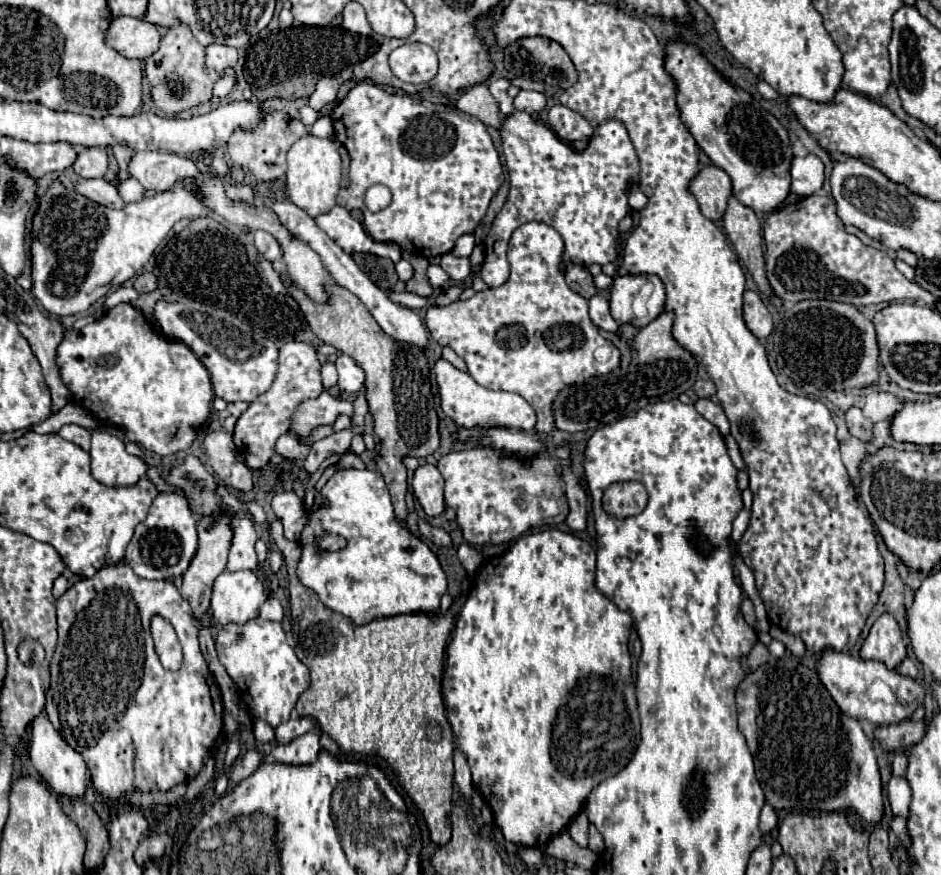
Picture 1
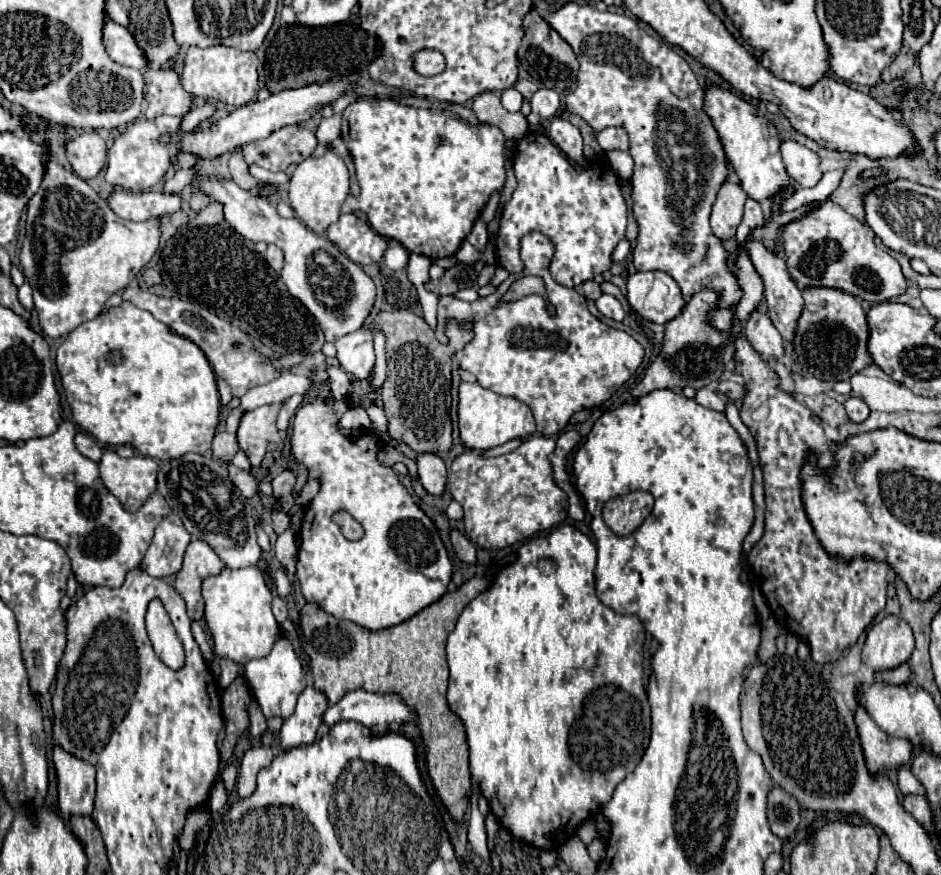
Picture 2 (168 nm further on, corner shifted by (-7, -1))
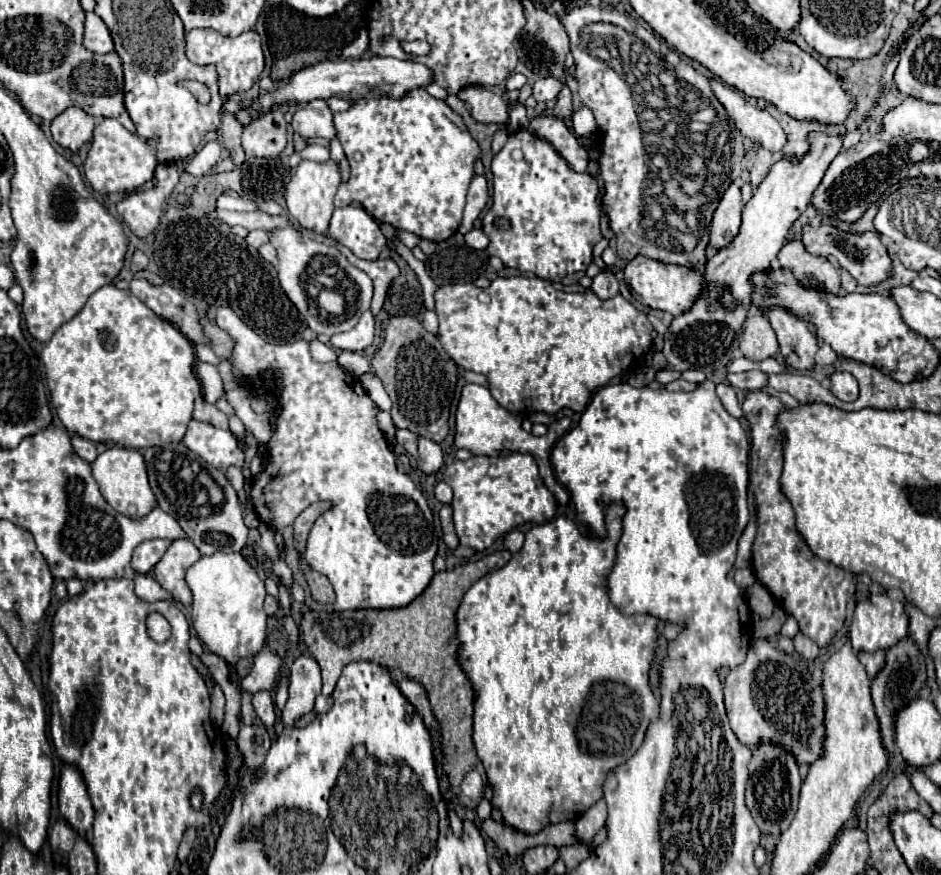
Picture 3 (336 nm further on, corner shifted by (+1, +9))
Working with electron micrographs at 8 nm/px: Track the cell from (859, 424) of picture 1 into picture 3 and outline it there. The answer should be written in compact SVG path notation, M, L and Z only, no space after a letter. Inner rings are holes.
M834 372L830 376L830 384L832 384L832 394L838 396L844 402L854 402L858 398L858 382L852 374L848 372Z

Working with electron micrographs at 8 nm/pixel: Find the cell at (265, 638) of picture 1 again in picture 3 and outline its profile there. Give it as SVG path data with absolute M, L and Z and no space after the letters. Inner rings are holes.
M264 646L254 658L252 672L244 680L240 680L240 688L250 694L258 690L270 690L276 676L280 674L280 664L282 660L274 652L270 652L268 646Z

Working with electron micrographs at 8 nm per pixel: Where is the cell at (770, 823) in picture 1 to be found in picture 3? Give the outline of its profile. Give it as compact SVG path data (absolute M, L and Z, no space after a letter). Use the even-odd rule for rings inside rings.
M760 742L752 750L752 760L748 764L750 778L746 782L746 806L764 834L778 836L782 834L790 822L794 820L796 808L798 808L798 796L800 796L800 768L782 746L774 746L774 742Z

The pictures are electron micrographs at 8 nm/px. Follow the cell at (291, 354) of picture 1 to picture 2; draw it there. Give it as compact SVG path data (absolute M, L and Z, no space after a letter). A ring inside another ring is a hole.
M284 402L260 406L242 416L238 426L238 444L248 456L252 466L260 466L270 442L280 442L280 430L276 428L276 418Z

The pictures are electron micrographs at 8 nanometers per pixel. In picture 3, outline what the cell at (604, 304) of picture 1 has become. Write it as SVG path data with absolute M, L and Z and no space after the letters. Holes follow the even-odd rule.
M600 272L594 280L592 280L592 290L598 298L606 300L618 294L618 280L612 272Z

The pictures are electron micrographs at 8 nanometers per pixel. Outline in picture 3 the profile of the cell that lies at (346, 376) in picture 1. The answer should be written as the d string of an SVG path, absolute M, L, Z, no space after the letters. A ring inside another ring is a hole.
M370 310L362 314L360 322L350 330L350 332L340 332L334 334L330 344L342 352L342 350L352 350L352 352L362 352L366 346L370 346L374 340L374 316Z

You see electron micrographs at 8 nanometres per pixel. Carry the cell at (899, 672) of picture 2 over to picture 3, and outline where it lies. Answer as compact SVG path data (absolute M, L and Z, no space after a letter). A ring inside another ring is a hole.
M882 650L872 652L872 654L868 654L868 652L860 652L860 654L858 654L858 660L864 664L868 676L874 678L874 676L880 672L880 668L884 666L884 652L882 652Z

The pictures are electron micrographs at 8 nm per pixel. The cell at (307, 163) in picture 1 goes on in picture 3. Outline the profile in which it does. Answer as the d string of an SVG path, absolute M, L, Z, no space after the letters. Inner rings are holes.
M302 160L298 168L294 170L294 176L286 188L286 208L292 220L296 220L302 228L314 230L318 234L324 234L328 230L332 212L334 212L334 196L340 186L340 170L338 166L328 160L328 162L310 162Z

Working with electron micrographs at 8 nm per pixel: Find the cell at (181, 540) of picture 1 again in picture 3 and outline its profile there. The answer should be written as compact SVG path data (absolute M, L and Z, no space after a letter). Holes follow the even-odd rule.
M156 538L156 540L148 540L148 542L142 542L134 554L132 554L132 568L138 572L138 574L148 574L154 564L162 558L162 554L166 552L166 548L170 546L172 542L170 540L162 540L162 538Z

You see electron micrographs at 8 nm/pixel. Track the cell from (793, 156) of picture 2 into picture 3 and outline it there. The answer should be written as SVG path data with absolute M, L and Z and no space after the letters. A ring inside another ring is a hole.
M710 78L710 88L722 106L728 110L736 128L758 146L770 150L773 154L781 153L786 144L786 134L782 126L766 112L752 106L742 94L722 84L720 80Z

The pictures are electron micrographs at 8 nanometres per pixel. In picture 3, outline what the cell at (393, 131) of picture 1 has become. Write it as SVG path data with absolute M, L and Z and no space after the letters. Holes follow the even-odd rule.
M412 90L404 98L372 98L354 100L348 112L334 114L338 128L338 140L344 146L346 158L352 168L352 176L346 184L340 184L334 198L336 208L344 208L350 202L360 202L364 210L378 222L392 224L406 232L416 234L432 242L450 238L460 222L466 204L468 184L474 178L474 160L480 156L476 140L466 128L454 124L446 114L444 100L432 98L426 90Z

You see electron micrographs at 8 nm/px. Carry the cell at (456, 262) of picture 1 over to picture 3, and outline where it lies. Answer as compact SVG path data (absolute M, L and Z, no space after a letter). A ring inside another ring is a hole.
M474 176L468 188L468 202L464 208L464 220L460 226L460 234L466 234L472 230L474 220L480 216L480 212L484 210L488 202L488 186L486 186L486 178L484 176Z

